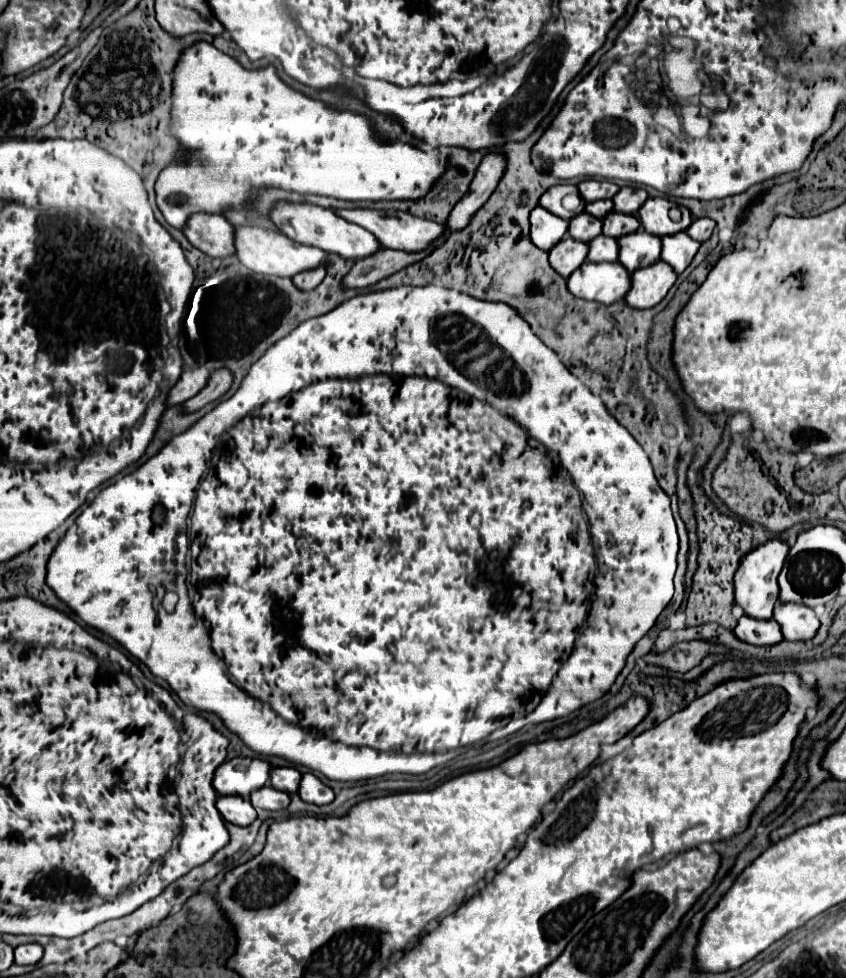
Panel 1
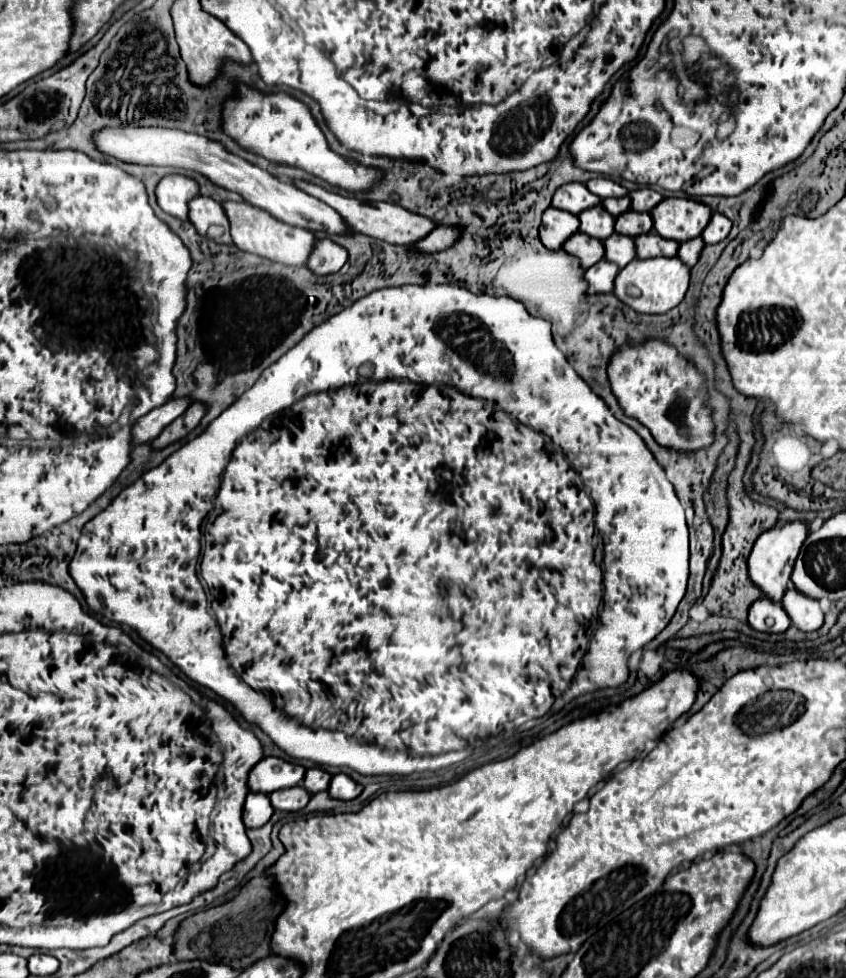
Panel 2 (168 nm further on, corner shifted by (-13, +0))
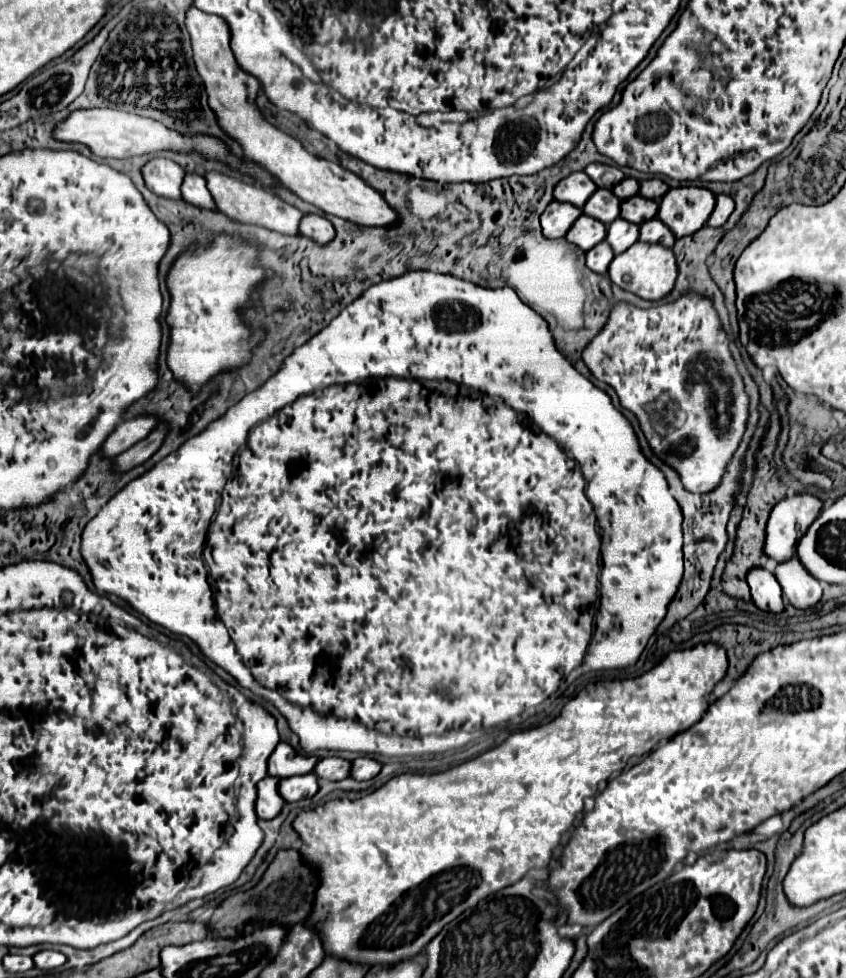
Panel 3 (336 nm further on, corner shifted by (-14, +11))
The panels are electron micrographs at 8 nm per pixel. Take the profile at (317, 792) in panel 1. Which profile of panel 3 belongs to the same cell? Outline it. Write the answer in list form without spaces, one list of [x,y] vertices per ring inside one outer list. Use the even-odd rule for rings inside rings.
[[[356,758],[352,762],[352,768],[350,768],[350,776],[358,782],[364,782],[364,780],[370,780],[374,778],[378,772],[380,772],[380,764],[372,758]]]

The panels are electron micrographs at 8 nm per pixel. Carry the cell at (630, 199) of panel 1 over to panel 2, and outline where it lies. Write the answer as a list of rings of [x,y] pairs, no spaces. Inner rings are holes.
[[[637,189],[631,193],[631,209],[633,211],[645,211],[649,213],[659,201],[661,201],[661,193],[653,191],[653,189]]]

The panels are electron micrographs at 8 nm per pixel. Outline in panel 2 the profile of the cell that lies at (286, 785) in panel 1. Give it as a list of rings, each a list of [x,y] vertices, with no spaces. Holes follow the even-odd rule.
[[[307,769],[305,773],[305,789],[313,795],[319,791],[327,791],[329,781],[331,781],[331,775],[323,769]]]

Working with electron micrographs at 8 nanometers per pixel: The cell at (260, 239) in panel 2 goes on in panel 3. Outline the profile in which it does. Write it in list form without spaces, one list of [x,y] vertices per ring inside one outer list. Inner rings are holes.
[[[208,172],[206,174],[206,182],[208,182],[208,190],[216,202],[216,208],[226,214],[230,220],[242,222],[242,224],[254,224],[254,226],[262,226],[266,230],[278,232],[278,234],[286,234],[286,236],[296,236],[300,234],[300,220],[302,220],[302,212],[290,204],[286,204],[282,198],[278,198],[276,194],[254,186],[254,184],[246,184],[242,180],[234,180],[226,174],[220,172]]]

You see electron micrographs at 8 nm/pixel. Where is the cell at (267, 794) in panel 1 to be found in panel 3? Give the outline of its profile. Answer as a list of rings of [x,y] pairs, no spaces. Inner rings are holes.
[[[314,772],[304,774],[304,776],[294,776],[294,778],[282,778],[278,790],[286,802],[298,802],[304,798],[312,798],[318,790],[318,778]]]

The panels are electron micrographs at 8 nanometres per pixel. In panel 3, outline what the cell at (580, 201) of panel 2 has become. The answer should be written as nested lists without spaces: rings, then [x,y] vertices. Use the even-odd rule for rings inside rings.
[[[574,172],[554,186],[554,198],[558,202],[568,202],[582,208],[586,200],[594,194],[594,190],[594,182],[584,172]]]

